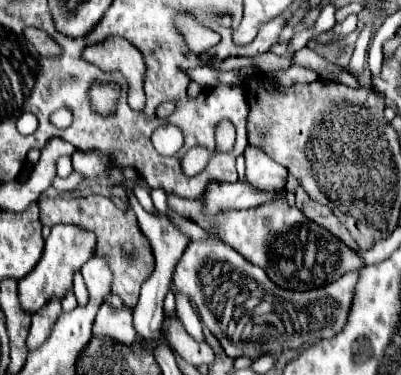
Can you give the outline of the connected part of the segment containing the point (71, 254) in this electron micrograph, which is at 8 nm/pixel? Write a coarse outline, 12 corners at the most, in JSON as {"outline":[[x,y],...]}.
{"outline":[[52,226],[38,266],[18,282],[22,310],[36,314],[72,290],[92,258],[94,234]]}

